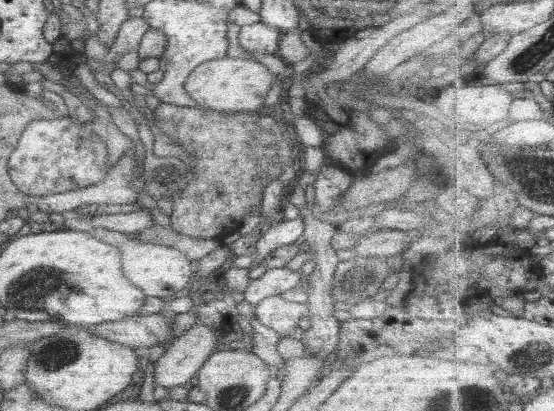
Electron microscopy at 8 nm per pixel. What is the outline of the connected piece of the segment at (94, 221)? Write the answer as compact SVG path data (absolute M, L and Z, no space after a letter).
M141 208L129 213L106 214L98 212L95 216L90 217L89 230L103 227L113 232L128 235L131 233L139 234L139 232L154 225L149 212Z

